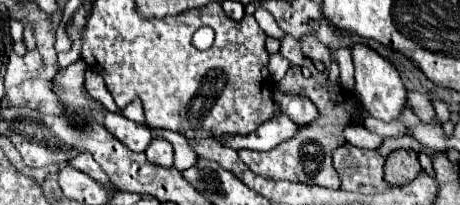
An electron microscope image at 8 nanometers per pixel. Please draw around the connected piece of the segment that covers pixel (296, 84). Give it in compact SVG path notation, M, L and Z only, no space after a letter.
M292 66L288 74L276 82L276 90L284 94L300 94L310 98L320 108L320 118L308 126L302 126L300 132L276 146L268 152L238 152L240 160L254 172L270 180L288 180L288 182L302 182L302 184L314 184L324 188L338 188L340 180L332 166L332 152L344 144L342 130L344 126L356 122L356 102L354 96L350 96L344 88L338 88L336 84L326 84L326 98L322 98L322 86L314 78L304 78L298 66Z

